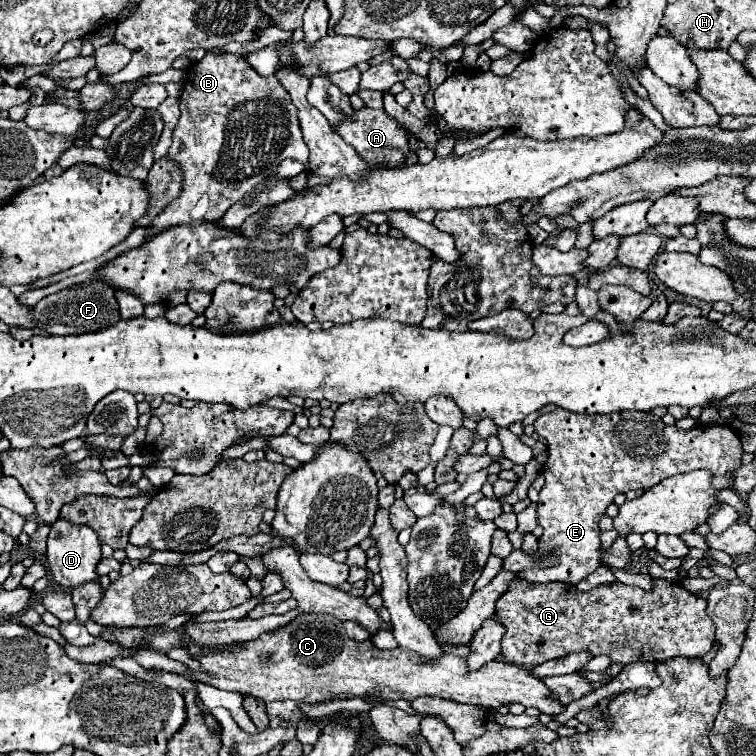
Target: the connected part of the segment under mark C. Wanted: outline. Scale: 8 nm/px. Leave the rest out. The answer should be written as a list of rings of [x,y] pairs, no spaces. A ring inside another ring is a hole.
[[[301,613],[295,621],[291,621],[287,627],[277,629],[273,633],[263,633],[255,641],[247,643],[233,643],[231,649],[219,651],[219,653],[209,653],[203,657],[197,657],[201,663],[199,671],[187,669],[187,675],[195,681],[225,689],[225,691],[237,691],[241,695],[253,695],[263,701],[305,701],[305,703],[319,703],[327,701],[329,697],[365,697],[373,695],[379,699],[405,699],[405,701],[415,701],[417,697],[441,697],[441,699],[451,699],[457,703],[475,703],[475,705],[485,705],[491,709],[499,709],[501,705],[513,705],[521,703],[523,707],[535,707],[541,713],[547,715],[559,715],[565,711],[565,705],[559,703],[559,699],[545,689],[545,683],[537,677],[533,677],[527,669],[521,669],[517,665],[501,663],[501,661],[491,661],[485,663],[479,671],[469,671],[465,665],[463,657],[455,655],[443,655],[437,661],[423,663],[415,653],[409,653],[405,649],[377,649],[371,639],[365,641],[353,641],[345,637],[343,623],[331,615],[315,615],[315,613]],[[267,653],[269,659],[261,659],[261,655]]]

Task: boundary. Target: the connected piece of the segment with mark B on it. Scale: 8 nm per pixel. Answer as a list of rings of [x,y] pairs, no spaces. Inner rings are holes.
[[[211,49],[201,61],[193,63],[183,85],[179,111],[181,117],[173,129],[173,143],[167,157],[177,161],[185,173],[183,191],[157,215],[149,235],[169,225],[221,219],[235,201],[273,177],[273,171],[285,159],[305,165],[305,189],[325,183],[323,177],[309,173],[309,149],[301,137],[299,113],[287,89],[277,77],[257,75],[243,55]]]

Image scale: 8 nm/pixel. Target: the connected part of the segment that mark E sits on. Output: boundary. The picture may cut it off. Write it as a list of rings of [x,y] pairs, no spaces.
[[[555,407],[551,413],[541,413],[533,423],[535,433],[547,439],[547,461],[543,465],[545,485],[539,493],[537,519],[543,527],[543,535],[539,539],[539,551],[547,553],[555,549],[559,555],[559,563],[553,567],[535,567],[521,571],[521,579],[529,583],[549,583],[561,581],[567,585],[577,585],[589,573],[593,573],[601,561],[601,541],[597,527],[599,515],[605,513],[607,505],[613,503],[617,493],[625,493],[629,489],[649,489],[663,481],[665,477],[687,473],[695,469],[709,469],[713,475],[715,489],[727,489],[733,485],[733,471],[741,467],[741,441],[739,435],[727,425],[711,425],[711,427],[695,427],[689,431],[681,431],[675,425],[667,427],[661,419],[653,417],[645,411],[619,411],[613,415],[581,415],[569,413],[567,409]]]

